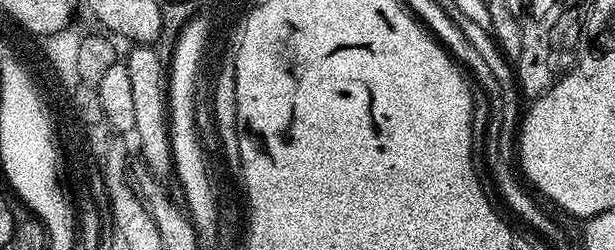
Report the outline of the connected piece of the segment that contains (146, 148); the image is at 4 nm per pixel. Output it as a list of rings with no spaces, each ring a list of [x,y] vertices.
[[[139,43],[125,58],[129,71],[131,90],[133,91],[133,104],[135,113],[134,136],[139,137],[139,149],[147,160],[146,168],[156,178],[171,177],[173,173],[173,154],[171,151],[171,134],[169,128],[169,89],[164,87],[162,80],[169,77],[169,71],[162,68],[158,59],[158,48],[147,43]]]

